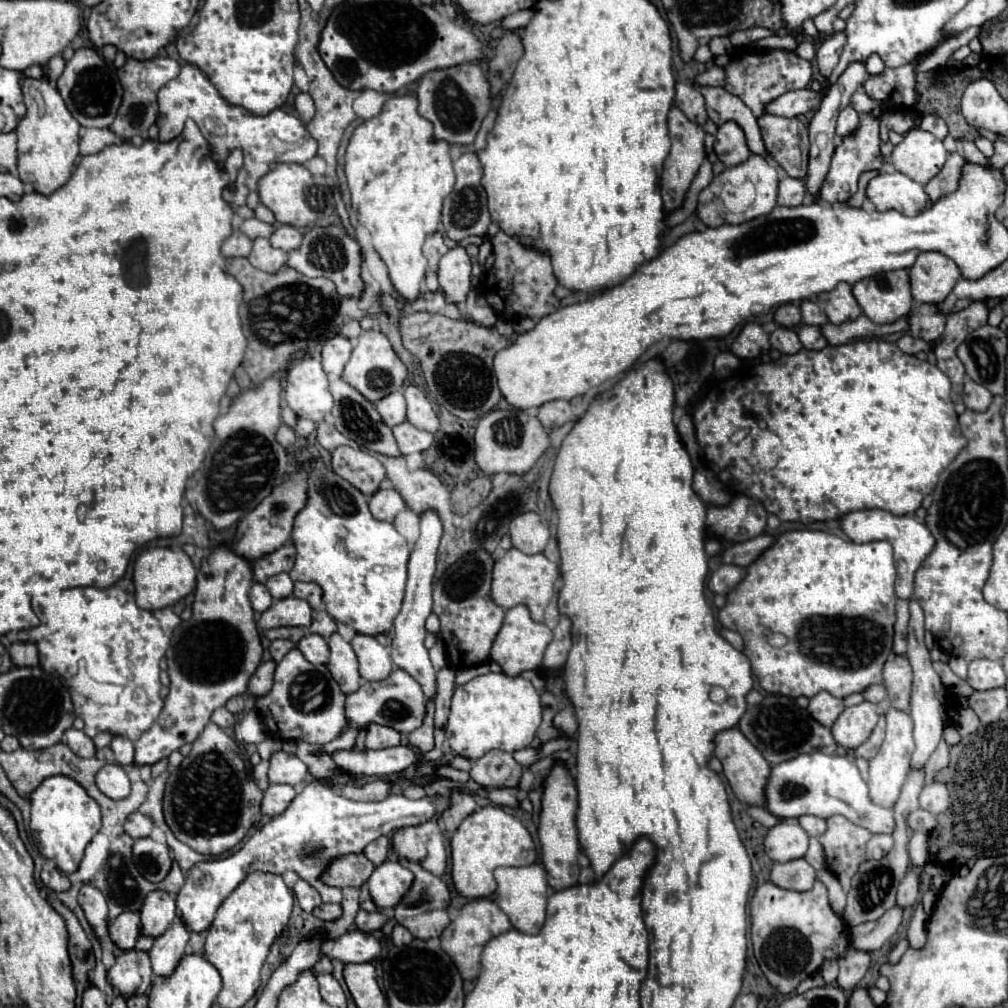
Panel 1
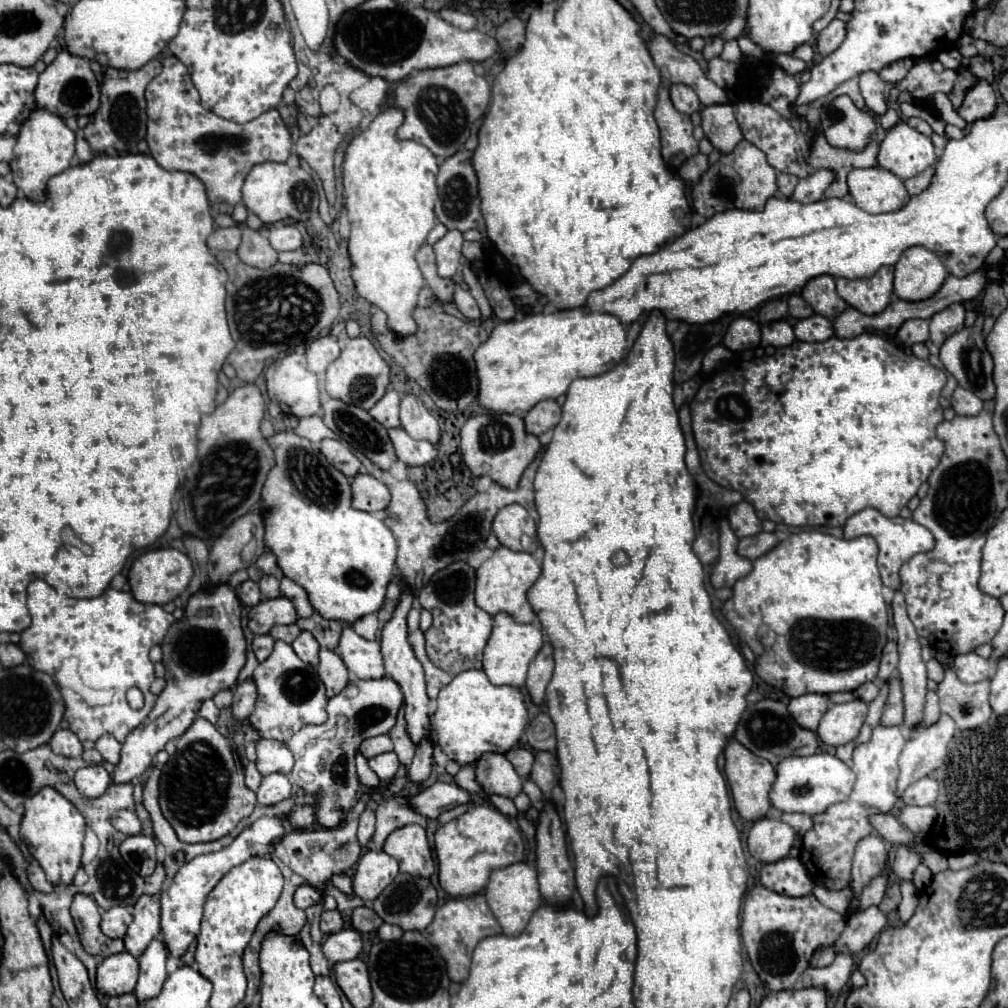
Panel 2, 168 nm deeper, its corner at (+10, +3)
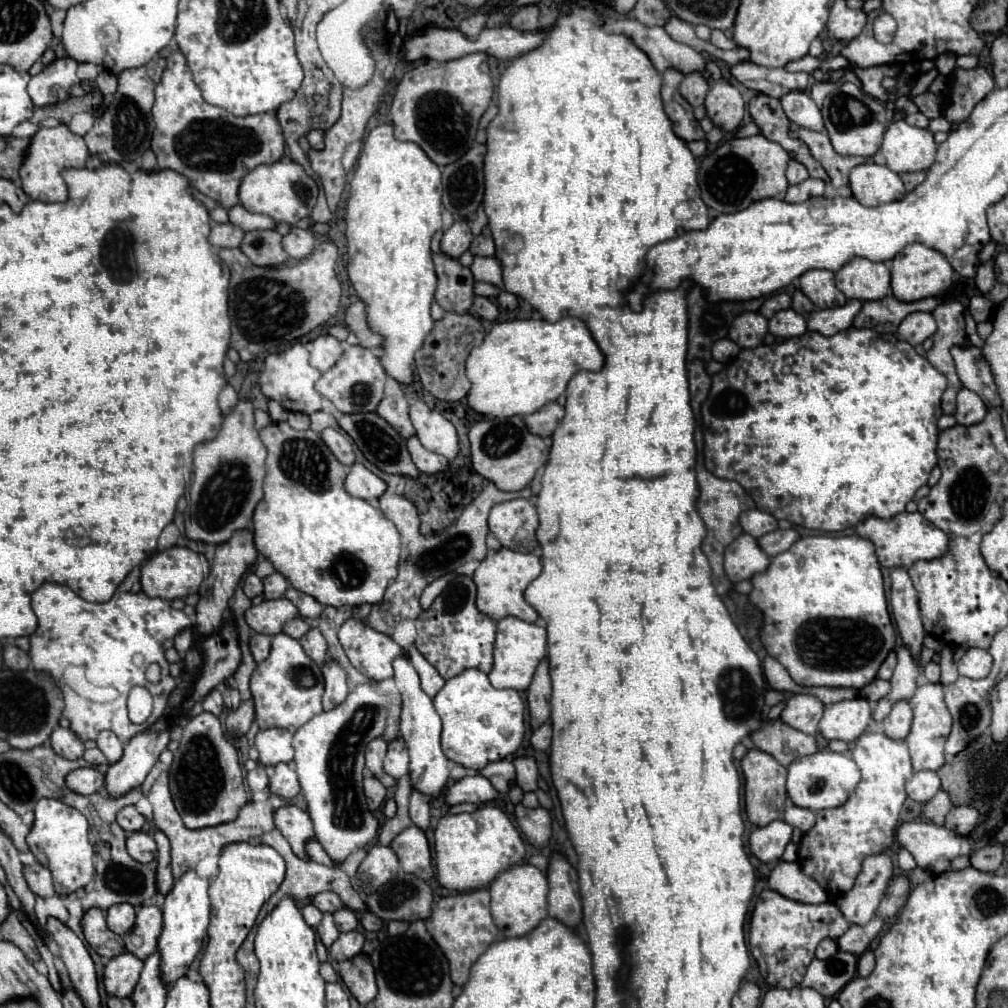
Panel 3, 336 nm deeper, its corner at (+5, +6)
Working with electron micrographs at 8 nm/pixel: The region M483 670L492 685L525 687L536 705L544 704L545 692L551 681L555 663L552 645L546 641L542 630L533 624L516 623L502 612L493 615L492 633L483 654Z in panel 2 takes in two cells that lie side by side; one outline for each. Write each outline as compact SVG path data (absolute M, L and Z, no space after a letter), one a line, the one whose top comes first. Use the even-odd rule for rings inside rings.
M502 612L493 615L492 633L483 654L483 670L492 685L525 687L530 662L545 643L542 630L533 624L516 623L510 615Z
M545 641L536 654L534 660L530 662L525 688L536 705L544 704L545 692L549 681L551 681L555 663L552 645Z

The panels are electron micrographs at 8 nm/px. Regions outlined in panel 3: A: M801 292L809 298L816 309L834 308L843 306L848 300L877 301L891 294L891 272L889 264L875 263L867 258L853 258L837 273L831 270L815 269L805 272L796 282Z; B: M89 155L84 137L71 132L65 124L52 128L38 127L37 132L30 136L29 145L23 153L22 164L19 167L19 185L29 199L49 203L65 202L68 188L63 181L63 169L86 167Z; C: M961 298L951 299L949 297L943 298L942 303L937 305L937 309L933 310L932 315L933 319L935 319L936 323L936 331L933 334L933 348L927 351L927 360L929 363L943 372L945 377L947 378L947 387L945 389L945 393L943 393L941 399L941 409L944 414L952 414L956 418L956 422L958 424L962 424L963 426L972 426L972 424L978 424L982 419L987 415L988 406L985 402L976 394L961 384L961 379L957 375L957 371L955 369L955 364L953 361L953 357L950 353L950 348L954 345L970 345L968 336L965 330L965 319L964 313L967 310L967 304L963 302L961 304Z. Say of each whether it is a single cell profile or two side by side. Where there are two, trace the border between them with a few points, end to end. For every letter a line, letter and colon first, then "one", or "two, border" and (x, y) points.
A: two, border (834, 273), (836, 287), (848, 299)
B: one
C: two, border (963, 387), (956, 394), (954, 414)

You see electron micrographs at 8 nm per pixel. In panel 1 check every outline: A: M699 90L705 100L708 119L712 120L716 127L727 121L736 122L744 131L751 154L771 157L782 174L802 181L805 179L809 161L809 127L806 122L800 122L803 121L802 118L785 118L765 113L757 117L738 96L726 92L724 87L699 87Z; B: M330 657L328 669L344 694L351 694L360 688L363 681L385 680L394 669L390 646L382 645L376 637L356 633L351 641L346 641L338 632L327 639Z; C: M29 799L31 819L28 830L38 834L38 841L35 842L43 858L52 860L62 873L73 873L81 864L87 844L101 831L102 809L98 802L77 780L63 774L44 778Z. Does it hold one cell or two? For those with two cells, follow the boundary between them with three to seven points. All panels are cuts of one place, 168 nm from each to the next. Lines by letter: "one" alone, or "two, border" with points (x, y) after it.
A: two, border (757, 117), (757, 126), (769, 156)
B: two, border (351, 641), (350, 644), (357, 659), (358, 672), (363, 680)
C: one

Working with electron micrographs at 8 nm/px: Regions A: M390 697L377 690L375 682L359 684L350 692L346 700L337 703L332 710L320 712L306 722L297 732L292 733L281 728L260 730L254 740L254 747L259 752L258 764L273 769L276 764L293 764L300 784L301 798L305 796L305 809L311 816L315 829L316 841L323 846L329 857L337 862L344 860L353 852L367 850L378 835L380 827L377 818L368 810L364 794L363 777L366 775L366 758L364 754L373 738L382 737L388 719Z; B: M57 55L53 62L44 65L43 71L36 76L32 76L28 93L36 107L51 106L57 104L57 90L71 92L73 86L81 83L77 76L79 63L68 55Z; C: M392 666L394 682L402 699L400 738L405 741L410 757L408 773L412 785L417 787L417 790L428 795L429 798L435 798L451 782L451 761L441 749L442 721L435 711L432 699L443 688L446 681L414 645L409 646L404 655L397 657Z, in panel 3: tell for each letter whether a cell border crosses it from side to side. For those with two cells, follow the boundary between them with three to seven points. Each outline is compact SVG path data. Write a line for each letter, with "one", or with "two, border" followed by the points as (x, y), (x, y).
A: two, border (294, 733), (291, 740), (293, 748), (292, 763)
B: one
C: two, border (406, 654), (420, 677), (420, 686), (431, 697)

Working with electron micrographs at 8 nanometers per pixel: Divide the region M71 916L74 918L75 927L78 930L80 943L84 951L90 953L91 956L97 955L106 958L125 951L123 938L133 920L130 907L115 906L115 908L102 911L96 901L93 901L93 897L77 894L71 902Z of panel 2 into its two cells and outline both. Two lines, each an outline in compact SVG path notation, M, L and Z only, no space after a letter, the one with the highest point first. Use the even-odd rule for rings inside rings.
M77 894L71 902L71 916L80 943L87 953L98 957L110 957L125 951L123 938L112 939L101 931L102 910L90 895Z
M115 906L115 908L103 910L101 914L101 931L113 940L124 938L132 920L133 915L131 915L130 907Z

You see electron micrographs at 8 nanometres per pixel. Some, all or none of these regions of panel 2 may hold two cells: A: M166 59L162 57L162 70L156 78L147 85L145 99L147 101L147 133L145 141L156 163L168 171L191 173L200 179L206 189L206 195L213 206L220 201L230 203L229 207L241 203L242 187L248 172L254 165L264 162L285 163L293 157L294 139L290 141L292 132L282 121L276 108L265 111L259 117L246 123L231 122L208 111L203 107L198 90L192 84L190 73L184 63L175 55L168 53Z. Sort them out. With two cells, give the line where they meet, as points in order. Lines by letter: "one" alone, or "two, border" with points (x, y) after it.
A: one

